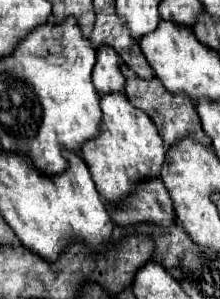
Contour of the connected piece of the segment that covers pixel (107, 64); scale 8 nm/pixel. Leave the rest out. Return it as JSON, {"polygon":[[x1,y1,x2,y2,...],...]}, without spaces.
{"polygon":[[100,46,96,66,92,72,92,82,100,94,112,94,124,90,124,76,120,72,118,54,114,48]]}

